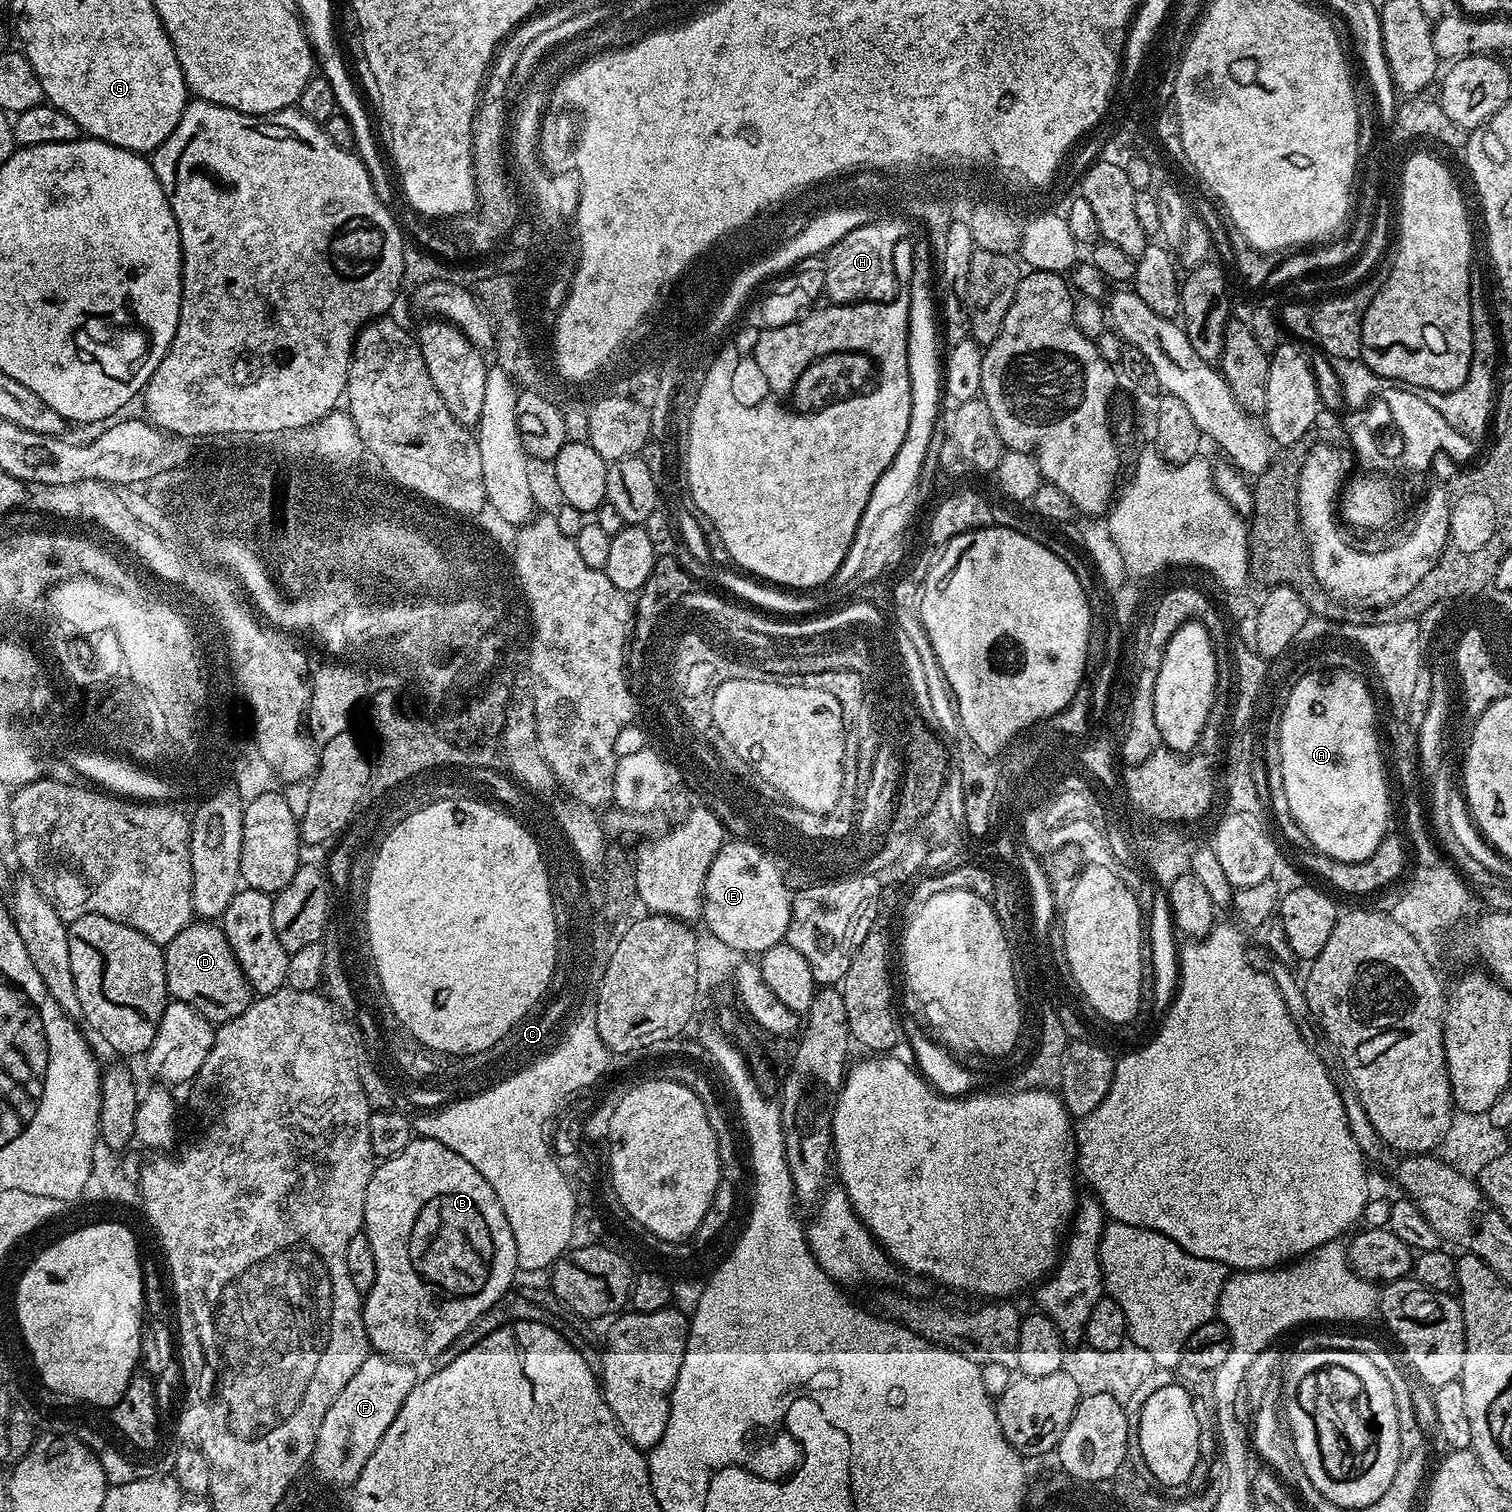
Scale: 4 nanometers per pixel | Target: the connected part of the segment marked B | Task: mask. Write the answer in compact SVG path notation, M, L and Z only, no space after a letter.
M413 1138L410 1146L406 1146L406 1150L402 1150L402 1154L377 1163L373 1167L370 1186L366 1190L362 1231L368 1236L370 1250L374 1250L374 1270L376 1271L374 1286L362 1300L364 1333L368 1335L369 1345L379 1355L391 1357L393 1360L417 1362L416 1360L424 1360L427 1356L439 1358L454 1342L454 1338L458 1338L458 1334L462 1334L462 1330L466 1330L466 1326L470 1326L474 1322L474 1318L478 1318L478 1314L489 1310L490 1306L510 1292L513 1287L511 1286L512 1279L515 1278L516 1272L518 1273L514 1234L510 1230L510 1222L506 1222L506 1214L502 1210L490 1182L486 1182L486 1178L482 1178L482 1174L478 1174L478 1170L474 1170L474 1166L470 1166L470 1162L466 1162L466 1158L462 1158L462 1154L450 1150L437 1140Z

